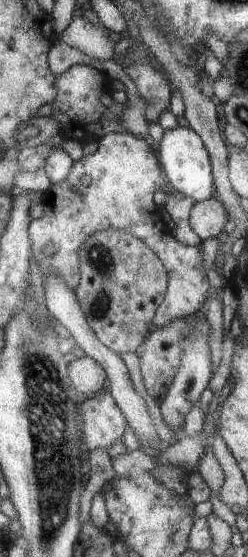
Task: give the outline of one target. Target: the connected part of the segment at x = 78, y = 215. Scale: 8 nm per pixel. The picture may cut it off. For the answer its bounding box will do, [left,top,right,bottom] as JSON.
[28,132,213,329]

